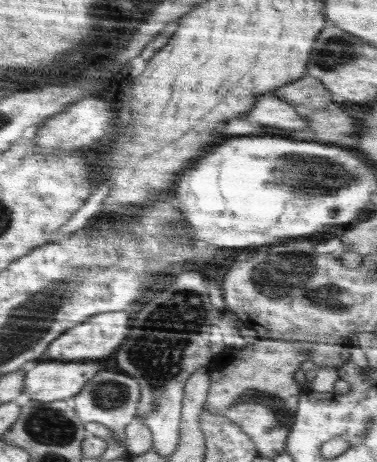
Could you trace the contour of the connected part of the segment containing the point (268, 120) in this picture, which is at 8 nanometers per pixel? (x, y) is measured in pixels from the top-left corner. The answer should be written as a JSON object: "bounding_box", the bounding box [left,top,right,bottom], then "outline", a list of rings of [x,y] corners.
{"bounding_box":[240,95,307,129],"outline":[[[262,95],[256,99],[256,105],[246,115],[240,115],[240,121],[257,121],[268,127],[282,127],[282,129],[304,129],[307,119],[303,117],[304,110],[298,115],[294,107],[286,101],[280,101],[272,95]]]}

